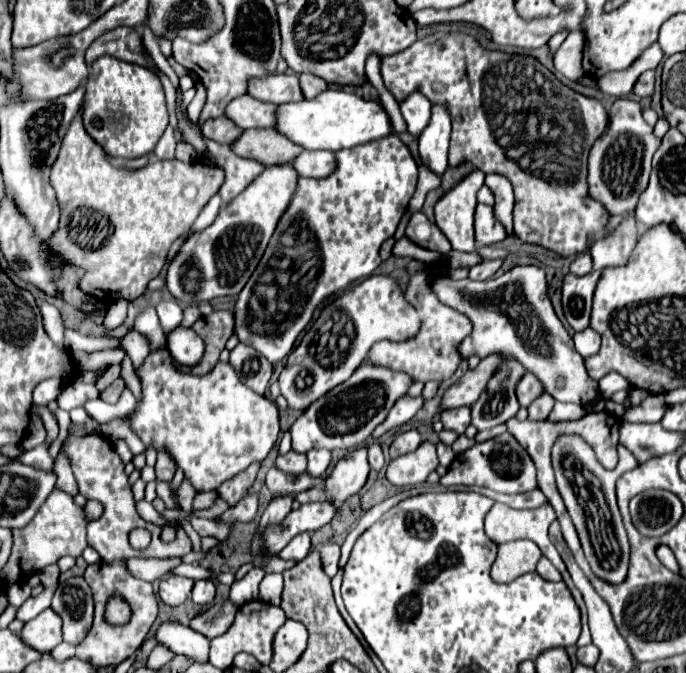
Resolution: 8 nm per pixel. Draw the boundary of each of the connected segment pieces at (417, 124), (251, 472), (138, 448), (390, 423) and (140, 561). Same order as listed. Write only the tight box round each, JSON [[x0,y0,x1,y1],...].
[[400,92,432,138],[218,464,260,506],[102,416,146,455],[372,396,422,440],[128,558,182,582]]

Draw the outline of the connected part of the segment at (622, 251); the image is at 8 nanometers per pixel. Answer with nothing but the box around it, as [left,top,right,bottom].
[592,214,636,270]

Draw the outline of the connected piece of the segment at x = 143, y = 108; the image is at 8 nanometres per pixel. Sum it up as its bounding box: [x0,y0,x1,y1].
[80,54,168,158]

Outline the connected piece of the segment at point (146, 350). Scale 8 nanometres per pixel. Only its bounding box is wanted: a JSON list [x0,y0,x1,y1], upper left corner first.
[120,330,150,370]

